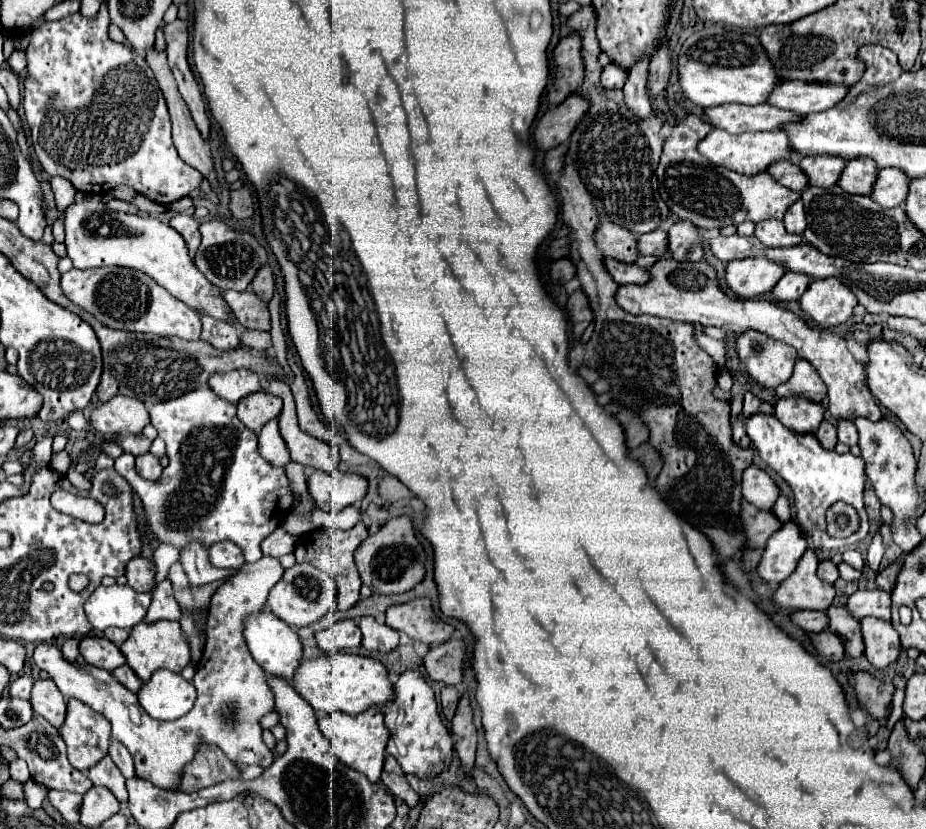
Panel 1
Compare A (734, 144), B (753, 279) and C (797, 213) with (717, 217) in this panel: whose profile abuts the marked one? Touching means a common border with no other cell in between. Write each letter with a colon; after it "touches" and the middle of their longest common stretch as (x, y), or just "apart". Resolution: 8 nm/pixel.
A: touches (719, 165)
B: apart
C: touches (789, 207)

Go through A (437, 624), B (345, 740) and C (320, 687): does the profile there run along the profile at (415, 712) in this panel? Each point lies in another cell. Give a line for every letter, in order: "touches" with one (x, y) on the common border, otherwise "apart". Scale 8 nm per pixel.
A: apart
B: touches (388, 729)
C: touches (392, 696)

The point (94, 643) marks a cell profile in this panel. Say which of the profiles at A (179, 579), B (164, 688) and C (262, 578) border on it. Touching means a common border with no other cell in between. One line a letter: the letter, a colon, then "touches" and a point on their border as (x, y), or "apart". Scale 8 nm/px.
A: apart
B: apart
C: touches (99, 667)

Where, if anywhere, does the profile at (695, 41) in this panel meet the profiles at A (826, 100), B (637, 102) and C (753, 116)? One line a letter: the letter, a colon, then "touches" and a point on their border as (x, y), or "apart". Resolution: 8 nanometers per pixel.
A: touches (771, 90)
B: apart
C: touches (734, 103)

